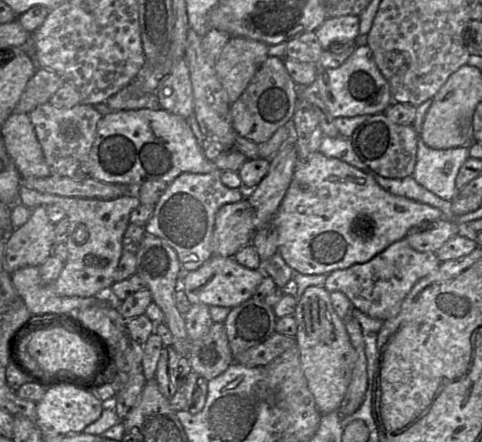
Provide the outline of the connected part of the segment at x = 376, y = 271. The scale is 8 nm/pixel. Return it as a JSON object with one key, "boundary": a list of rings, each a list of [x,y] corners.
{"boundary":[[[402,238],[367,262],[330,272],[323,287],[328,292],[342,292],[356,309],[372,318],[385,321],[398,314],[403,300],[412,287],[421,278],[434,272],[439,264],[440,260],[434,252],[416,251],[406,238]]]}

